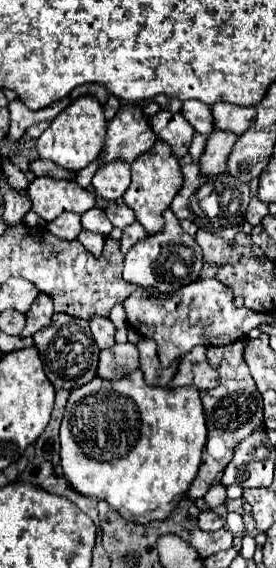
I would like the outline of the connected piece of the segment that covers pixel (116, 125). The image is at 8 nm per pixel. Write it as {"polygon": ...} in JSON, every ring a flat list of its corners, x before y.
{"polygon":[[123,104,115,118,107,124,107,136,99,154,101,166,121,160,131,164,137,156,153,148,153,130,137,104]]}

